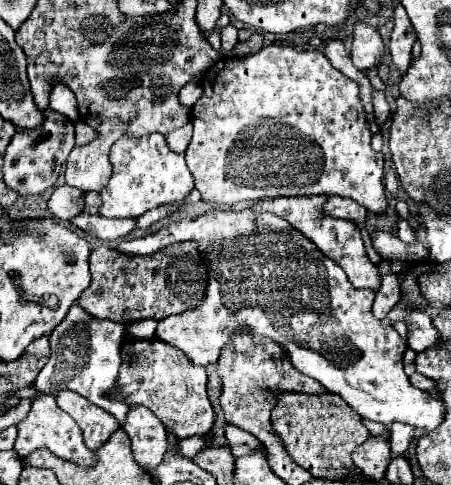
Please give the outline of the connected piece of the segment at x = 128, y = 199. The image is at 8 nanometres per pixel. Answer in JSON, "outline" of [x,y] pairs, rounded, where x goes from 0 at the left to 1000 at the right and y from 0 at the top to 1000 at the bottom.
{"outline":[[[350,272],[315,285],[271,280],[248,301],[244,334],[253,342],[248,367],[222,396],[222,441],[235,449],[306,449],[333,429],[408,412],[408,404],[430,388],[430,371],[408,334],[408,318],[381,313],[368,280]]]}

